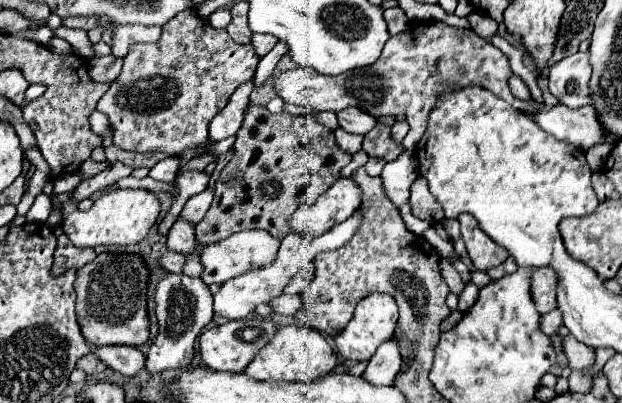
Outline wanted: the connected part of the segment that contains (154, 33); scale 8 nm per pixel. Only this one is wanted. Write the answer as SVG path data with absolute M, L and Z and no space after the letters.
M115 25L115 39L113 39L113 55L125 57L135 43L157 43L161 35L159 27L145 27L145 25Z

